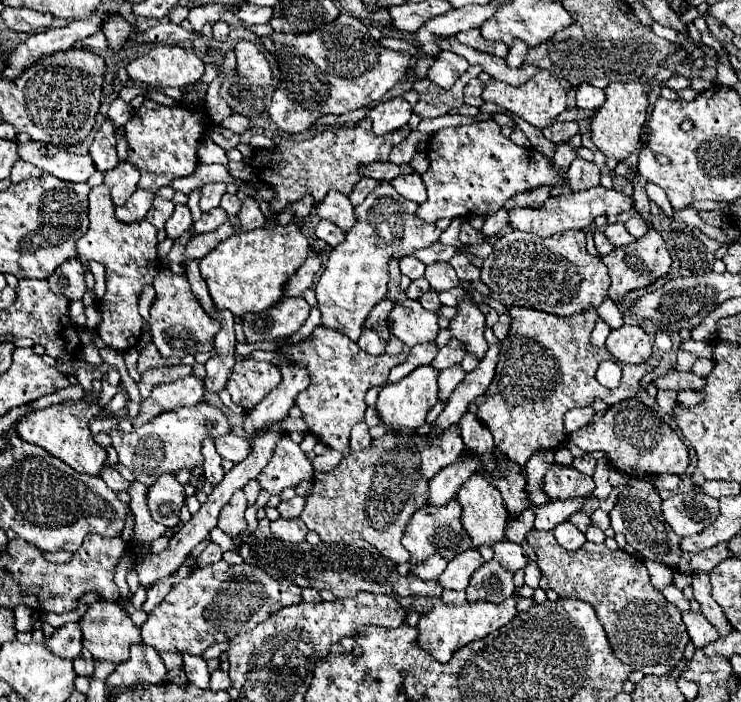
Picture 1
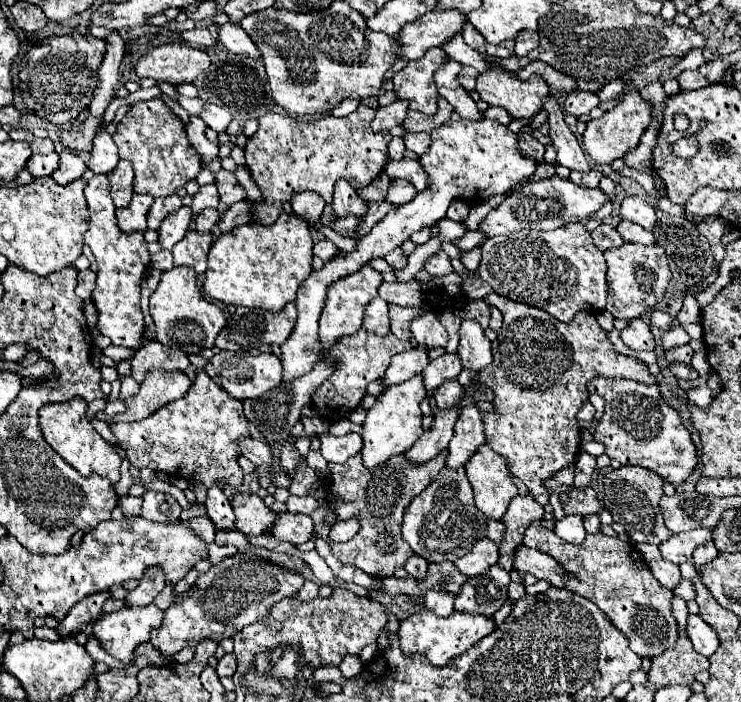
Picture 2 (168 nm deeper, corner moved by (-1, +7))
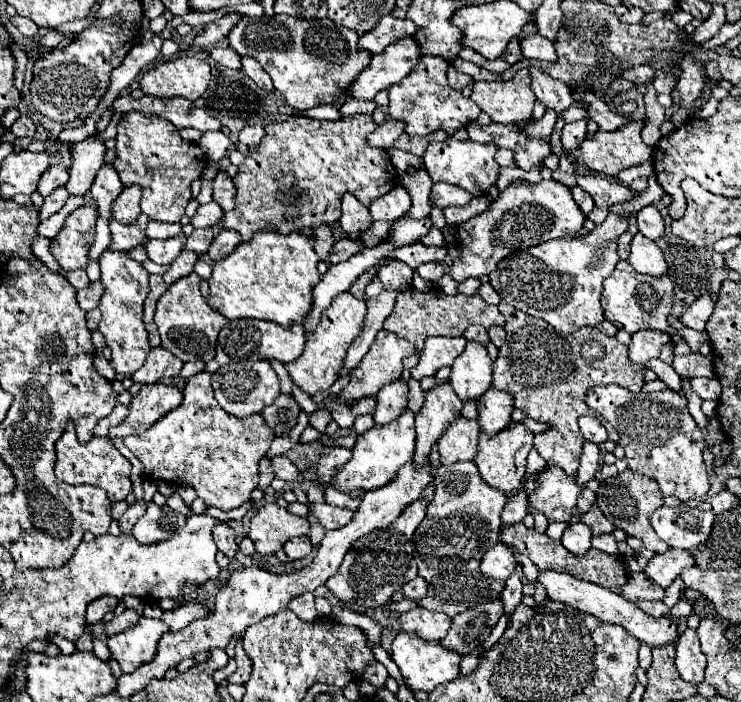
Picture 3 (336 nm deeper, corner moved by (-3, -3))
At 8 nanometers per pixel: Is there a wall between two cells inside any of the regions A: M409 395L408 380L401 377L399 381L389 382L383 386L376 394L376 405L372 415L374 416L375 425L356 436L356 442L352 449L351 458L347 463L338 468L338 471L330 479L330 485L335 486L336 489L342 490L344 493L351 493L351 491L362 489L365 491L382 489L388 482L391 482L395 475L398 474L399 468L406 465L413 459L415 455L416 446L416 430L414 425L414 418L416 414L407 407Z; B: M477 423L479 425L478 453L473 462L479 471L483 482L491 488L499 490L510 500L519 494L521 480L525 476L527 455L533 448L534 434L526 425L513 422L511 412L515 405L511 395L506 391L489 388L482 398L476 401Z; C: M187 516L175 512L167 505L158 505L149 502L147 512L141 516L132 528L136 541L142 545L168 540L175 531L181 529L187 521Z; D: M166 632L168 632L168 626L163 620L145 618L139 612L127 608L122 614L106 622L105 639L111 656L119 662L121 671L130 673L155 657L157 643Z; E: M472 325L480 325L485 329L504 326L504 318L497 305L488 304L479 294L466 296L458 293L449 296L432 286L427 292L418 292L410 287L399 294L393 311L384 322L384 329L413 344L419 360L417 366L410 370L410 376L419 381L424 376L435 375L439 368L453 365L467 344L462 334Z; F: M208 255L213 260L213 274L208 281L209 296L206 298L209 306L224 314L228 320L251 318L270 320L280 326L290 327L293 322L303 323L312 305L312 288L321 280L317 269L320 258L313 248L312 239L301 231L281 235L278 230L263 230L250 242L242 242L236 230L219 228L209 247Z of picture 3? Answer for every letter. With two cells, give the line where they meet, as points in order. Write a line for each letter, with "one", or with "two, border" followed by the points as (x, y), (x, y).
A: two, border (405, 408), (393, 420), (382, 424), (376, 423)
B: two, border (512, 421), (507, 427), (494, 435), (490, 436), (480, 433)
C: one
D: two, border (141, 614), (137, 621), (123, 631), (106, 637)
E: two, border (461, 335), (431, 335), (423, 342), (423, 346), (418, 354)
F: two, border (241, 240), (226, 256), (213, 261)

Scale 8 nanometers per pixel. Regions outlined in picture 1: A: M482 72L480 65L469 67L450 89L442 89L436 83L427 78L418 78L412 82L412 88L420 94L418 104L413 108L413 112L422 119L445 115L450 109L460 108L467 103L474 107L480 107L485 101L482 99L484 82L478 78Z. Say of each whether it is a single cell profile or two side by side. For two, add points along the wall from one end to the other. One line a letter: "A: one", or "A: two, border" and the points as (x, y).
A: two, border (477, 77), (473, 77), (465, 85), (463, 95), (465, 102)

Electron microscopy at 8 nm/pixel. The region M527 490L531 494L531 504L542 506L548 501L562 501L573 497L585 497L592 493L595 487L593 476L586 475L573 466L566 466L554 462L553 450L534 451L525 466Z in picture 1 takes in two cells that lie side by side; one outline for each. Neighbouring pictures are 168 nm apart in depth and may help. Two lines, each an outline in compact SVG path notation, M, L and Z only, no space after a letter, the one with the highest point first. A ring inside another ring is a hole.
M553 450L534 451L528 458L525 466L527 478L527 490L531 494L531 504L542 506L548 503L550 498L543 491L544 476L550 466L554 464Z
M557 464L550 466L543 481L543 491L554 501L573 497L585 497L592 493L593 476L586 475L573 466Z

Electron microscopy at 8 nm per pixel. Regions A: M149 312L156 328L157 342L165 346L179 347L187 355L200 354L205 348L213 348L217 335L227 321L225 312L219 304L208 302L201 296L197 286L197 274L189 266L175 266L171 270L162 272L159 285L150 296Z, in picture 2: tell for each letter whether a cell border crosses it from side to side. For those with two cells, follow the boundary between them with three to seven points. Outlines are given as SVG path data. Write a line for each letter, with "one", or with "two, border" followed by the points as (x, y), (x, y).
A: one

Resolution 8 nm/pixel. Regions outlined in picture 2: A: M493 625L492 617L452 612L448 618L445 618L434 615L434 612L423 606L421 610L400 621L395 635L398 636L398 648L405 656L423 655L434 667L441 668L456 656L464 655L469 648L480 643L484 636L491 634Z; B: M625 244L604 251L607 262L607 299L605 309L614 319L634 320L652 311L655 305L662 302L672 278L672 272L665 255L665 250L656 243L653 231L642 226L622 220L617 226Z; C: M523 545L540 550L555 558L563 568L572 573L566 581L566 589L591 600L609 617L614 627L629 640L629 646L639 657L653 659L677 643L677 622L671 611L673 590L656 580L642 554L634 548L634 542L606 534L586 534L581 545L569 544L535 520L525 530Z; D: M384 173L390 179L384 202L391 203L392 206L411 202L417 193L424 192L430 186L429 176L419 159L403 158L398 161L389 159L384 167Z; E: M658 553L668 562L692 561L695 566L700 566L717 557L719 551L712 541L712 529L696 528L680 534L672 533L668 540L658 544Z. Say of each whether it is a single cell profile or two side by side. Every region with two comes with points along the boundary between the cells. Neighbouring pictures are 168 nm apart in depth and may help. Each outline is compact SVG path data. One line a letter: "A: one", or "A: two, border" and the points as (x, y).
A: one
B: two, border (626, 243), (628, 241), (643, 245), (656, 243)
C: one
D: two, border (390, 179), (392, 177), (406, 179), (418, 192)
E: two, border (711, 541), (707, 540), (698, 546), (691, 554), (692, 560)

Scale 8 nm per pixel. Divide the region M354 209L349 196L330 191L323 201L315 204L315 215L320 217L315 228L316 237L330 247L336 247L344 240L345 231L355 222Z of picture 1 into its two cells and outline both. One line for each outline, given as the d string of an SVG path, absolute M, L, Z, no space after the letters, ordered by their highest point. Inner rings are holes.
M333 190L323 201L315 204L314 212L320 220L328 220L346 231L355 222L354 209L355 205L351 203L349 196Z
M320 220L315 228L315 234L318 239L328 243L333 248L345 238L345 231L328 220Z

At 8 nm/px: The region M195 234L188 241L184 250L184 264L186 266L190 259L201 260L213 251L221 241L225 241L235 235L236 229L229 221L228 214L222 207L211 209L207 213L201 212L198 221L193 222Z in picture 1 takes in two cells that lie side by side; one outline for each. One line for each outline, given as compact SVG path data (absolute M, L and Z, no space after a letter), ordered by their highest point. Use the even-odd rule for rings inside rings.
M216 207L211 209L207 213L201 212L201 216L198 221L193 222L193 228L195 233L208 233L221 227L226 220L229 220L228 214L222 209L222 207Z
M226 220L221 227L208 233L195 233L192 239L188 241L186 249L184 250L184 264L186 266L190 259L201 260L208 255L210 251L213 251L221 241L225 241L232 235L235 235L236 229L229 220Z

